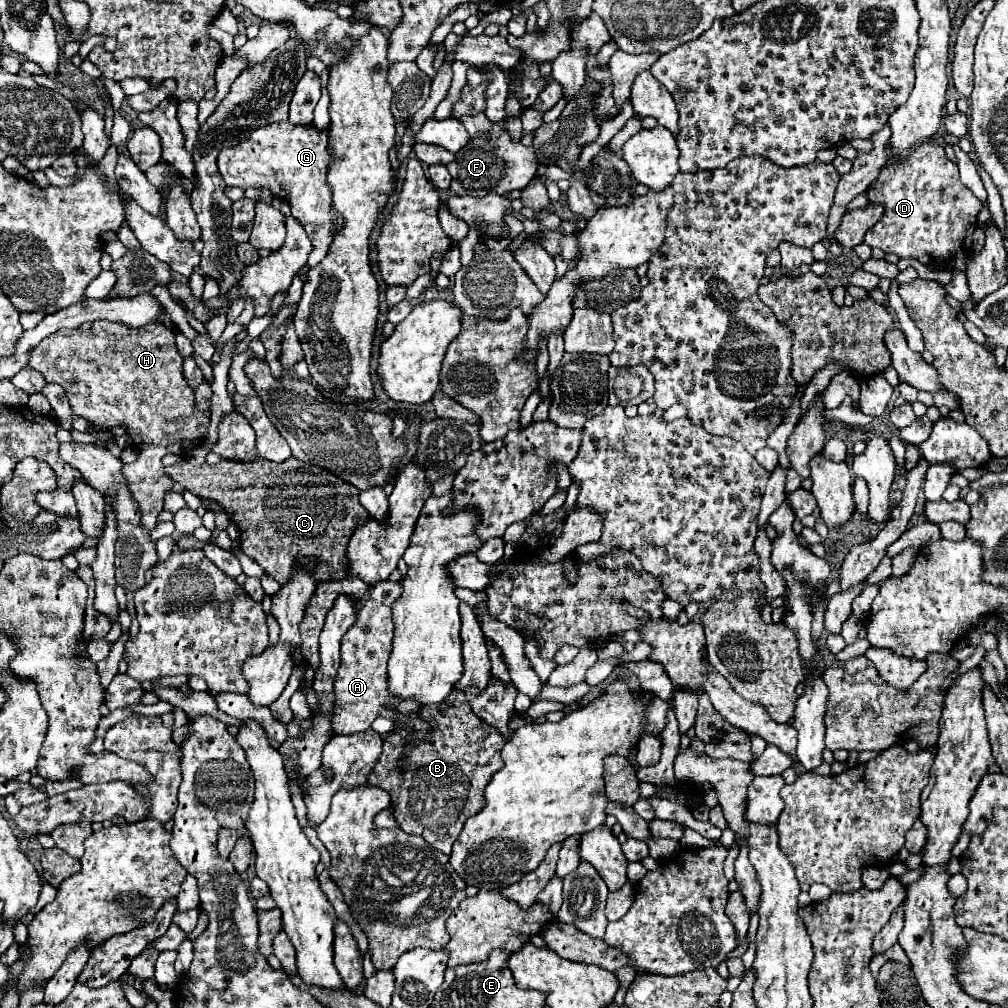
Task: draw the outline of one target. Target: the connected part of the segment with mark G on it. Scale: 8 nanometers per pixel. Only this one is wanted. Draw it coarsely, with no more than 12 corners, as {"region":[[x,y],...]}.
{"region":[[276,122],[218,154],[228,186],[290,204],[324,260],[332,208],[328,130]]}

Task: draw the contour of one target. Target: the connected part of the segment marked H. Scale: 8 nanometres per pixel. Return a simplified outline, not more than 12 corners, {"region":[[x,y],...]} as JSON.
{"region":[[98,320],[62,329],[30,366],[72,412],[126,428],[124,466],[152,530],[172,488],[162,458],[200,446],[174,334]]}

